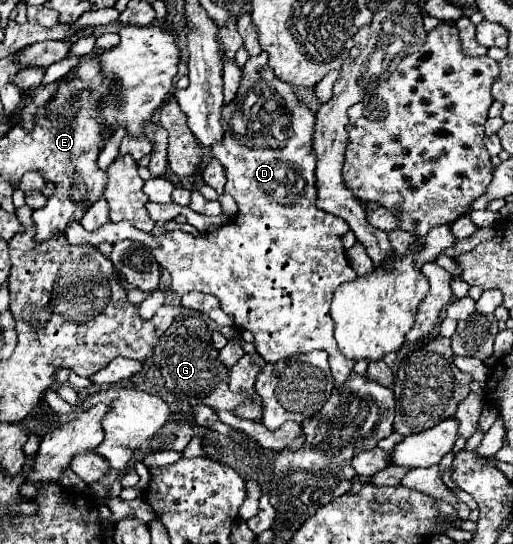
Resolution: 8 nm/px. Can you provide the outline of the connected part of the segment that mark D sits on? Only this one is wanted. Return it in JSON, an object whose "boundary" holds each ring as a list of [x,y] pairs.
{"boundary":[[[262,51],[258,57],[250,57],[250,59],[246,61],[246,65],[244,65],[244,69],[242,69],[242,85],[240,85],[236,97],[232,99],[232,105],[226,105],[226,107],[222,109],[222,121],[224,121],[224,137],[212,145],[212,155],[214,155],[214,157],[224,165],[224,169],[226,169],[226,179],[228,179],[228,183],[226,183],[226,191],[224,191],[224,193],[228,193],[228,195],[234,197],[234,201],[236,201],[236,205],[238,205],[238,215],[234,215],[232,220],[229,220],[222,227],[214,230],[213,235],[212,232],[207,232],[200,233],[194,237],[194,235],[184,233],[184,231],[170,231],[170,233],[166,233],[166,235],[162,235],[162,237],[152,237],[150,233],[138,231],[130,221],[108,223],[108,225],[104,225],[104,229],[98,229],[96,233],[88,233],[80,223],[72,223],[72,225],[68,225],[68,229],[66,229],[64,235],[66,235],[66,239],[70,241],[70,245],[94,245],[94,247],[98,247],[100,243],[110,243],[110,245],[114,245],[114,243],[124,241],[124,239],[144,243],[146,247],[152,249],[152,253],[154,253],[156,261],[160,263],[160,267],[164,267],[164,269],[172,275],[172,289],[174,289],[178,295],[186,295],[186,293],[192,293],[192,291],[202,291],[202,293],[210,293],[210,295],[218,297],[222,309],[224,309],[226,313],[234,315],[236,327],[254,333],[256,351],[258,351],[268,363],[286,361],[286,359],[290,359],[290,357],[296,357],[296,355],[302,355],[302,353],[310,353],[310,351],[314,351],[314,349],[324,349],[324,351],[328,351],[328,355],[330,355],[332,377],[334,377],[334,381],[336,381],[338,385],[342,385],[342,383],[350,377],[354,363],[348,361],[348,359],[336,349],[336,341],[334,341],[334,319],[332,319],[332,315],[330,315],[330,303],[332,303],[334,291],[336,291],[342,283],[358,279],[358,275],[356,275],[356,271],[348,265],[345,248],[342,247],[342,243],[340,243],[340,239],[338,239],[344,231],[348,231],[348,223],[346,223],[344,219],[340,219],[340,217],[336,217],[336,215],[332,215],[332,213],[324,213],[322,209],[316,209],[316,205],[312,205],[312,201],[314,201],[314,197],[316,197],[316,185],[314,185],[314,181],[316,181],[316,179],[314,179],[316,155],[314,155],[314,149],[312,149],[314,117],[310,117],[308,105],[296,95],[294,87],[292,87],[290,83],[284,83],[282,79],[278,79],[278,77],[274,75],[272,67],[268,65],[268,55]]]}

